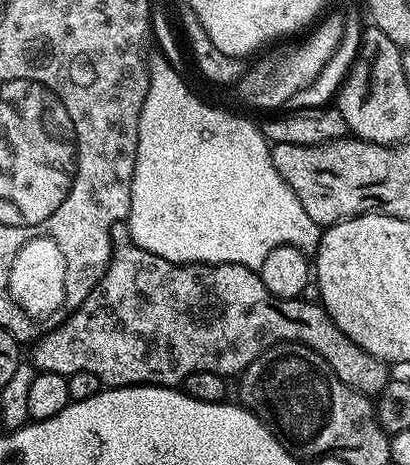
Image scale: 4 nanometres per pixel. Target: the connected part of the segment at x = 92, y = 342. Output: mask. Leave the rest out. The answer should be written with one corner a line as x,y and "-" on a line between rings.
131,239
124,240
112,246
105,272
83,304
49,332
36,338
31,358
34,370
66,375
75,371
91,371
105,387
177,387
195,371
211,371
226,379
232,378
232,373
233,376
240,375
268,345
279,341
297,341
316,351
329,364
333,376
347,383
347,387
356,393
379,394
391,379
390,366
343,335
329,312
316,300
281,301
278,297
272,297
267,287
263,287
260,272
245,265
176,265
159,255
151,255
151,251
143,251
143,247

